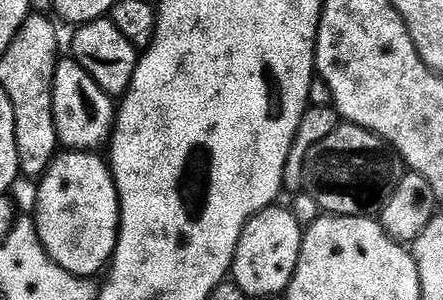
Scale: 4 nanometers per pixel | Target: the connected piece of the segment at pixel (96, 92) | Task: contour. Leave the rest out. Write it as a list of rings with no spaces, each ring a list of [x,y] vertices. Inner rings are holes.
[[[72,59],[59,60],[50,94],[59,146],[70,151],[94,151],[101,141],[103,144],[109,138],[116,116],[115,102],[90,78],[84,67],[80,67],[80,63]]]

